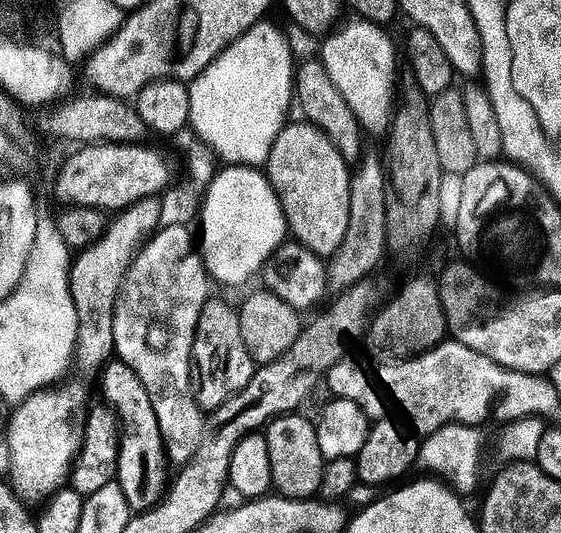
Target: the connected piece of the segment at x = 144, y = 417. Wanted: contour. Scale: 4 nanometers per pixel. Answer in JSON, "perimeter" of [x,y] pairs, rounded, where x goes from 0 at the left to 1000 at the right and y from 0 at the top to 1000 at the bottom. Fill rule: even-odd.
{"perimeter":[[[203,675],[180,696],[182,739],[189,745],[187,760],[214,780],[217,833],[210,839],[209,902],[221,931],[232,940],[241,959],[253,961],[264,946],[283,940],[282,904],[289,902],[299,876],[296,829],[289,824],[285,795],[278,788],[278,773],[271,765],[271,750],[250,720],[250,705],[235,698],[216,675]]]}

